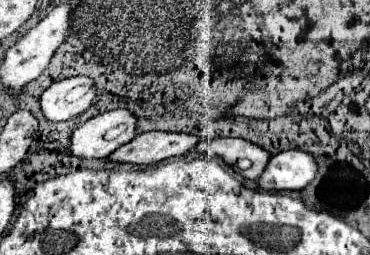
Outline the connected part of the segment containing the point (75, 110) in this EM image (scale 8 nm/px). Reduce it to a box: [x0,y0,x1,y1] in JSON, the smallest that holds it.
[40,76,96,122]

